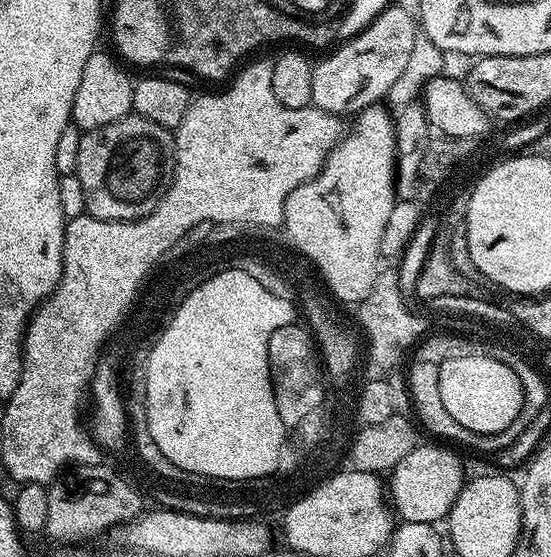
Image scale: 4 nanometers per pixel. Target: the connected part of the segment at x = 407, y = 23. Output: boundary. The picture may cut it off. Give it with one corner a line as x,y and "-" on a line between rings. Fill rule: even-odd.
395,6
385,8
367,28
345,39
333,56
313,67
311,107
344,118
347,112
359,114
371,104
381,103
405,70
417,37
418,20
413,13

